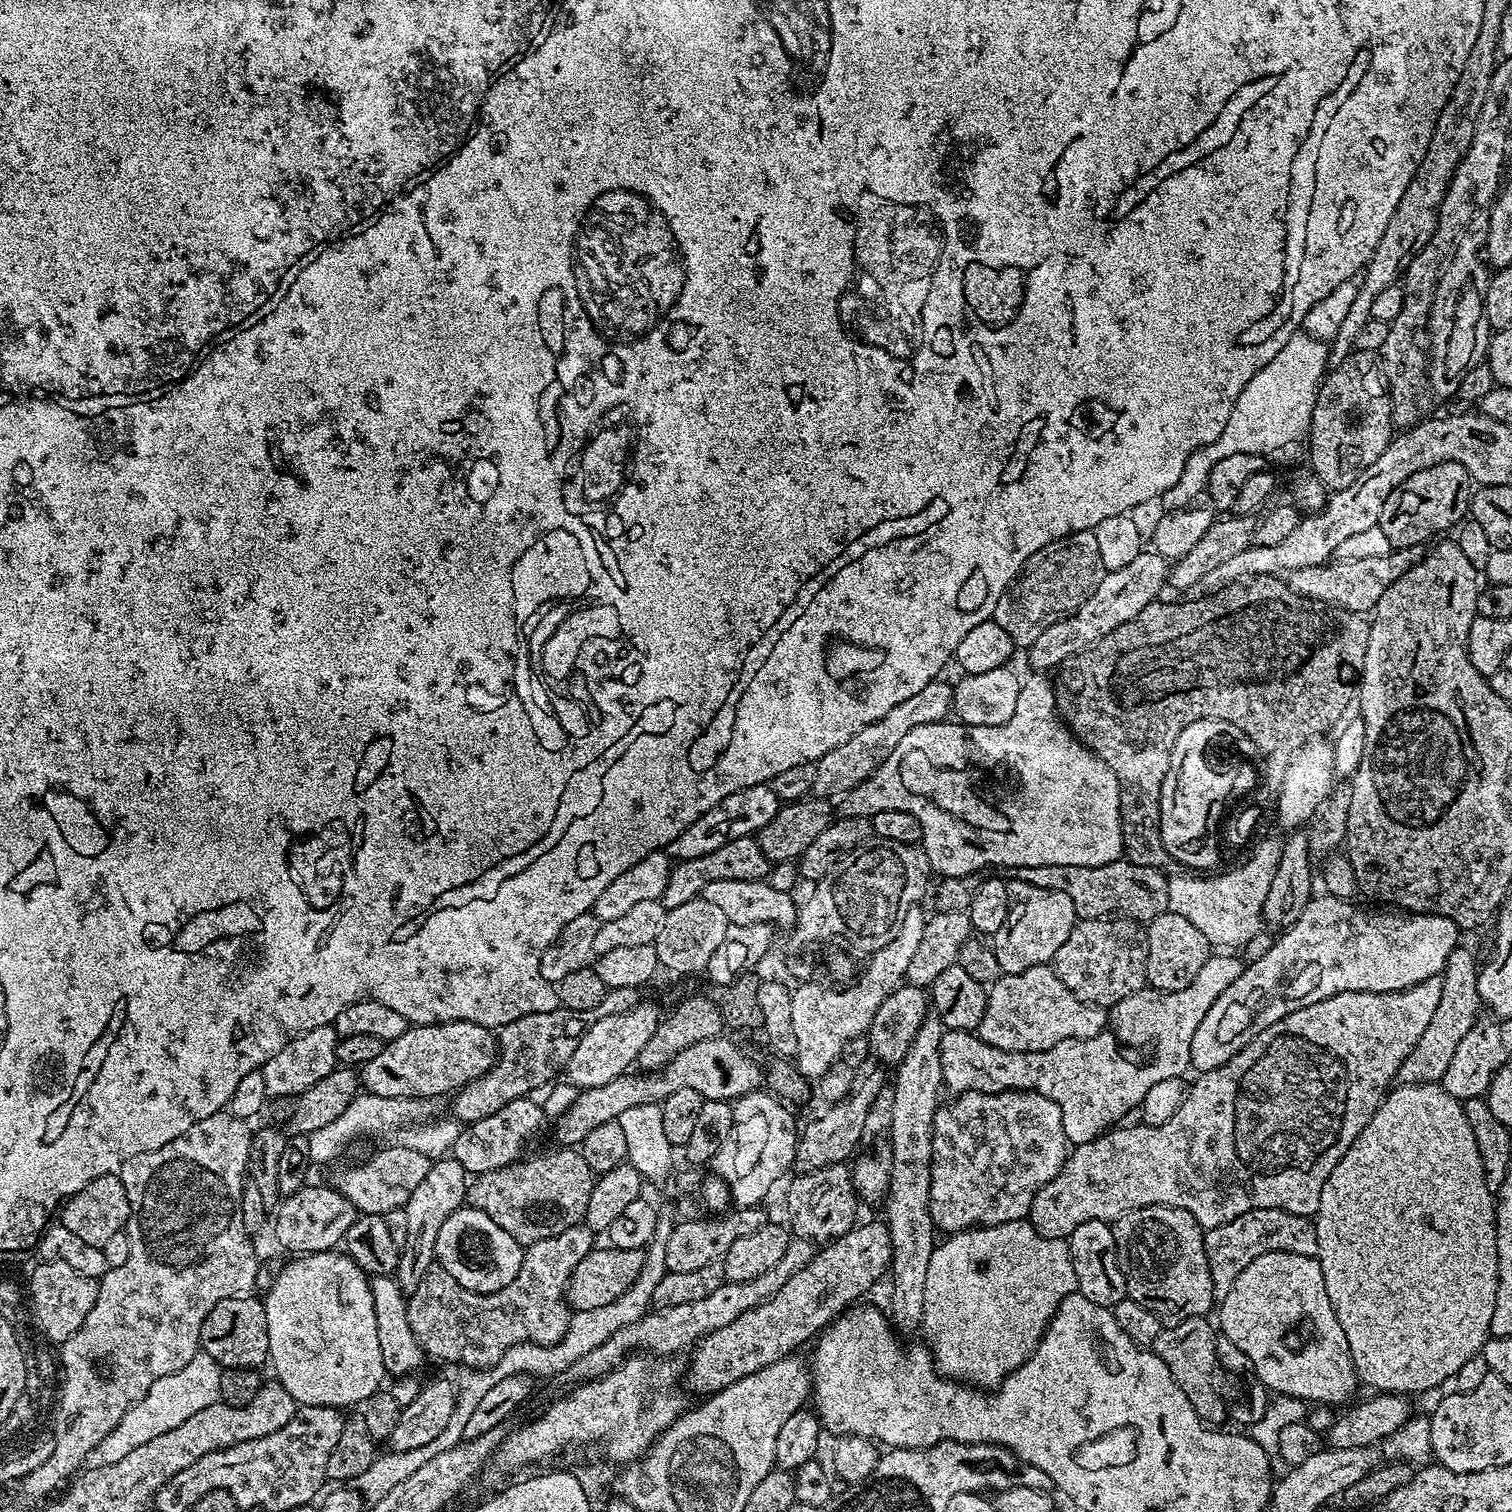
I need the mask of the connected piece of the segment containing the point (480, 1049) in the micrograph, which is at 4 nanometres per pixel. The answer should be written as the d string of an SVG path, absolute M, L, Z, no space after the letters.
M455 1020L445 1024L418 1024L408 1027L398 1038L387 1041L375 1058L360 1065L358 1075L363 1091L378 1094L382 1098L423 1101L424 1096L447 1097L459 1092L471 1080L486 1074L495 1064L497 1051L497 1037L489 1029L474 1022Z

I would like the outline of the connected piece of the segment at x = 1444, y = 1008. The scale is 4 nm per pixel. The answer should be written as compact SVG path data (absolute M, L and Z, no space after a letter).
M1457 946L1448 958L1442 971L1442 998L1438 998L1438 1006L1426 1025L1426 1031L1410 1054L1406 1054L1406 1062L1398 1066L1396 1080L1406 1084L1440 1084L1450 1067L1450 1061L1454 1059L1454 1053L1462 1038L1470 1034L1478 1017L1482 1012L1476 974L1478 960L1472 957L1472 952L1464 946Z

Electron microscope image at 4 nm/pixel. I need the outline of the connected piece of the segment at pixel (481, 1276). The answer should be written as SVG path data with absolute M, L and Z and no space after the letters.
M459 1208L438 1230L435 1263L458 1282L458 1286L466 1286L466 1290L475 1292L497 1292L502 1286L510 1286L526 1258L525 1249L494 1218L490 1218L482 1210Z

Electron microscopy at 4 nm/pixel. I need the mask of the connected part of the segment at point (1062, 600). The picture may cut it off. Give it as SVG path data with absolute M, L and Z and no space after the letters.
M1095 531L1072 532L1068 536L1042 546L1042 550L1035 552L1026 561L1023 572L1012 581L1011 588L1002 594L1002 598L998 598L998 606L994 610L992 619L1010 634L1012 643L1017 649L1026 650L1037 641L1042 635L1042 630L1046 630L1046 626L1054 626L1054 622L1079 610L1092 597L1094 590L1098 590L1098 582L1102 582L1104 573L1102 554L1098 550Z

